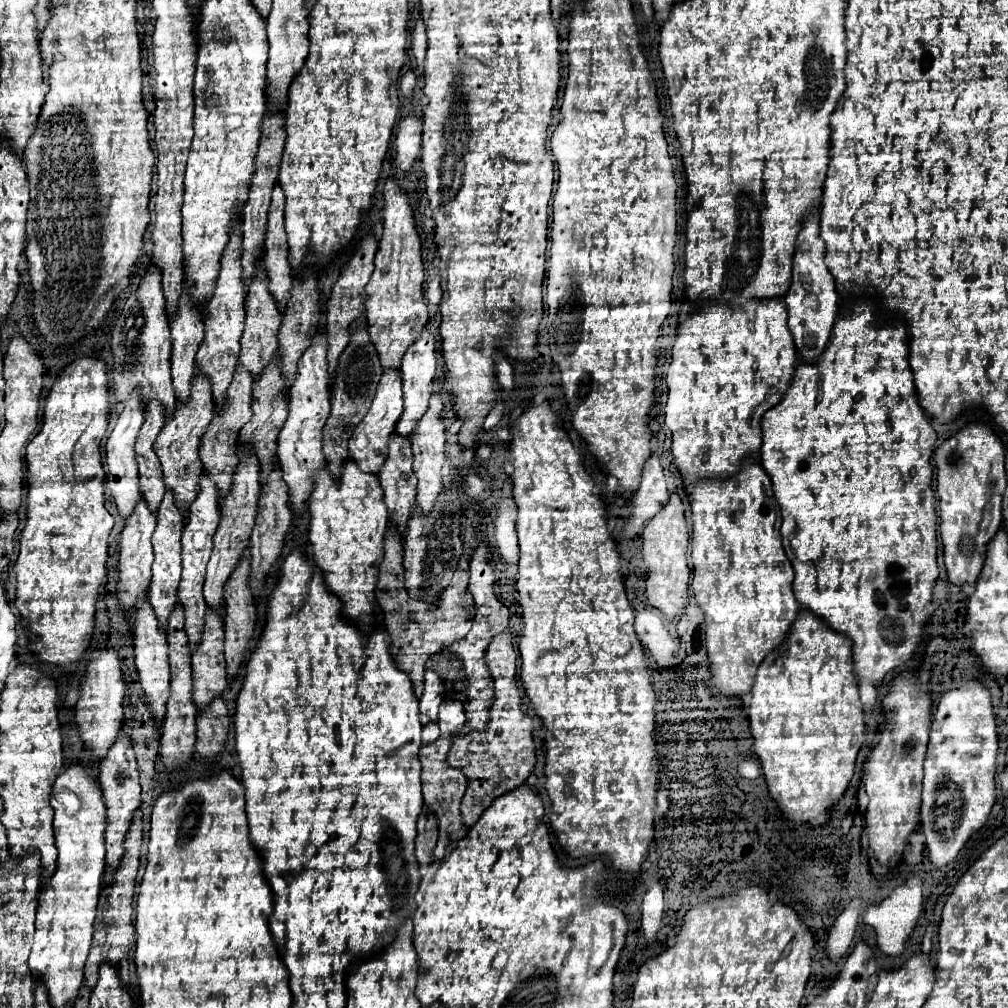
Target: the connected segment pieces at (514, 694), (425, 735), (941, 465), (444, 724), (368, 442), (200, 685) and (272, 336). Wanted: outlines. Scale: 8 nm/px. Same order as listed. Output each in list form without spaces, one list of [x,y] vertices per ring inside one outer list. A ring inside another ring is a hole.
[[[508,632],[498,634],[486,650],[486,664],[494,678],[496,698],[492,704],[492,716],[484,732],[472,732],[458,736],[448,752],[448,764],[462,770],[468,776],[468,790],[462,798],[462,820],[466,826],[474,826],[480,814],[502,794],[522,786],[534,770],[534,740],[532,718],[522,710],[520,690],[516,686],[516,652],[512,636]]]
[[[430,722],[430,724],[426,724],[424,730],[422,730],[422,744],[430,744],[430,742],[434,742],[438,736],[440,736],[438,724],[436,724],[436,722]]]
[[[976,422],[960,430],[954,438],[946,440],[936,452],[936,484],[940,488],[938,492],[938,506],[940,506],[940,538],[944,544],[944,564],[948,572],[948,582],[956,586],[964,584],[976,584],[976,578],[980,576],[980,570],[984,566],[986,550],[990,538],[1000,530],[1002,526],[1002,492],[1006,490],[1006,470],[1004,470],[1004,446],[1000,438],[994,434],[994,430],[988,424]]]
[[[444,700],[440,704],[440,728],[444,732],[456,732],[464,724],[464,708],[460,702]]]
[[[384,370],[382,380],[378,384],[372,408],[364,416],[364,420],[356,426],[352,432],[352,438],[348,442],[348,454],[350,458],[360,466],[360,470],[366,470],[366,474],[378,474],[388,458],[388,438],[402,414],[402,380],[398,370]]]
[[[206,610],[206,626],[202,634],[202,642],[192,654],[192,670],[194,670],[194,694],[192,702],[198,710],[204,710],[212,698],[222,696],[226,690],[226,662],[224,662],[224,624],[222,618]]]
[[[264,262],[256,268],[256,278],[250,284],[248,298],[246,298],[246,328],[242,336],[242,350],[240,350],[240,366],[258,378],[264,372],[264,366],[272,362],[278,352],[278,330],[280,330],[280,312],[276,310],[276,302],[268,292],[268,278],[264,274]]]

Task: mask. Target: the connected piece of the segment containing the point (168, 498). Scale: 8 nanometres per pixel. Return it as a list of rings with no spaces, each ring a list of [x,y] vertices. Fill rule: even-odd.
[[[166,492],[162,504],[160,504],[160,512],[158,512],[158,524],[152,536],[152,544],[154,544],[154,564],[152,564],[152,584],[150,584],[150,594],[148,600],[152,604],[152,610],[160,622],[160,628],[168,632],[168,616],[170,610],[174,610],[176,602],[178,602],[178,584],[180,584],[180,572],[182,572],[182,544],[180,544],[180,536],[182,536],[182,514],[180,510],[176,510],[174,506],[174,498],[170,492]]]

